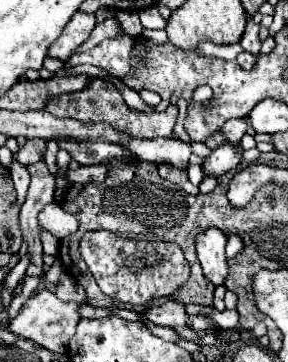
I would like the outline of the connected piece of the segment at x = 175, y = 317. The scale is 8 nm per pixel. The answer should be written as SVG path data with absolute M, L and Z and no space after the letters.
M166 301L166 303L162 303L162 305L148 307L144 315L146 315L152 323L156 323L156 325L172 327L180 337L184 337L184 339L188 339L188 341L198 343L198 339L204 337L202 331L194 331L194 329L186 327L188 315L186 315L186 311L184 311L184 305L178 303L178 301Z

